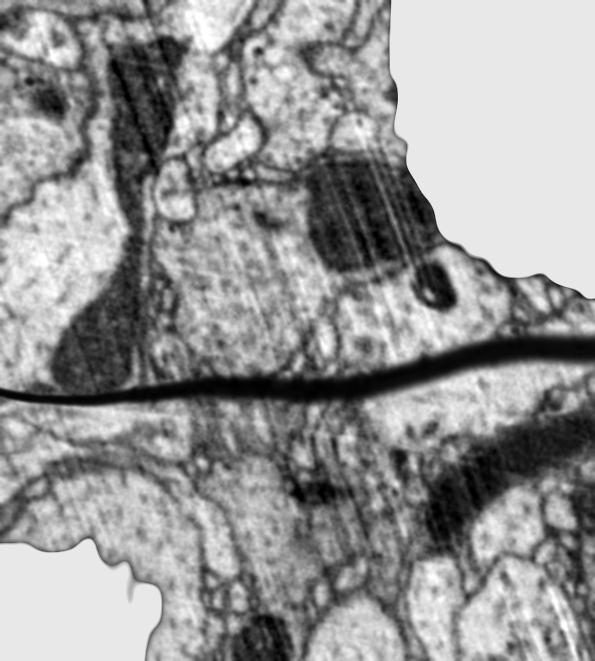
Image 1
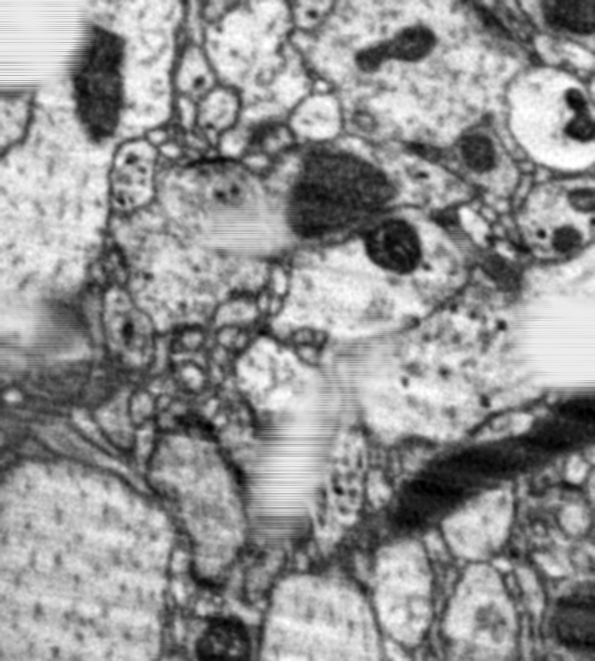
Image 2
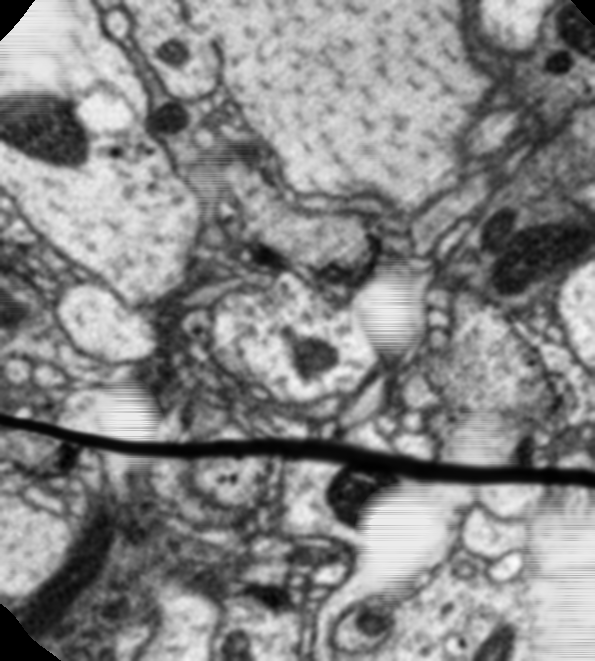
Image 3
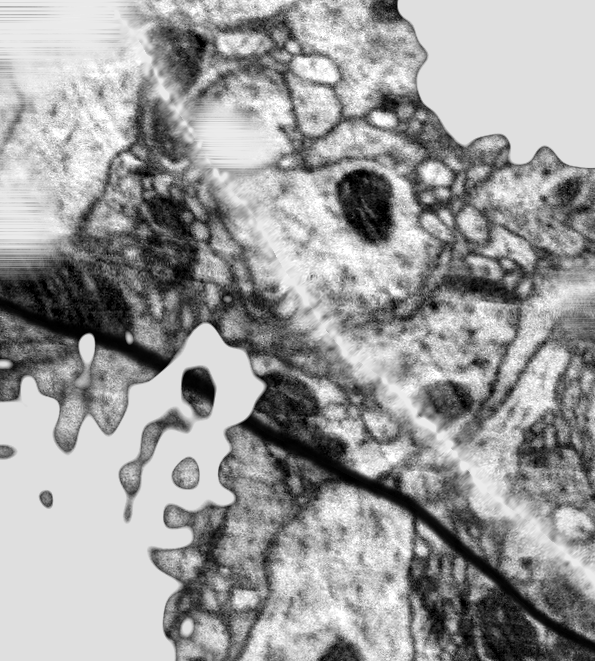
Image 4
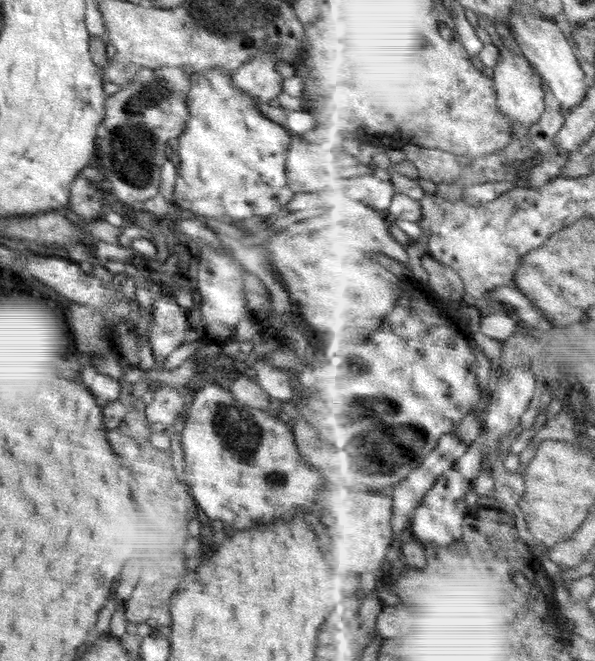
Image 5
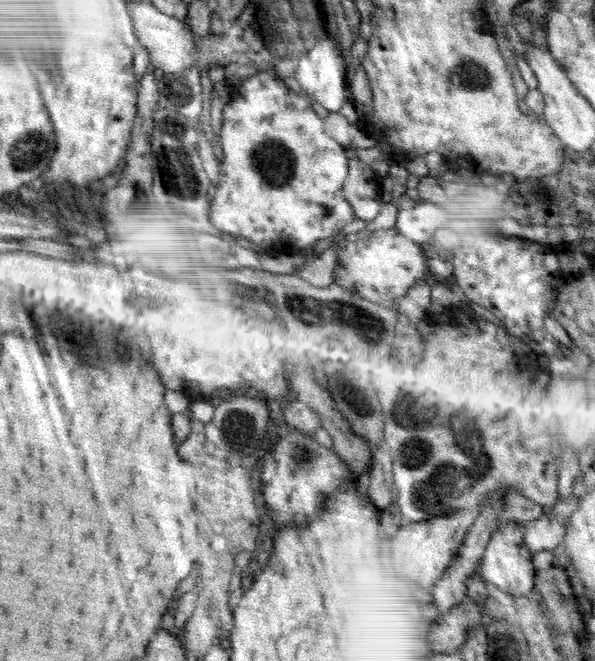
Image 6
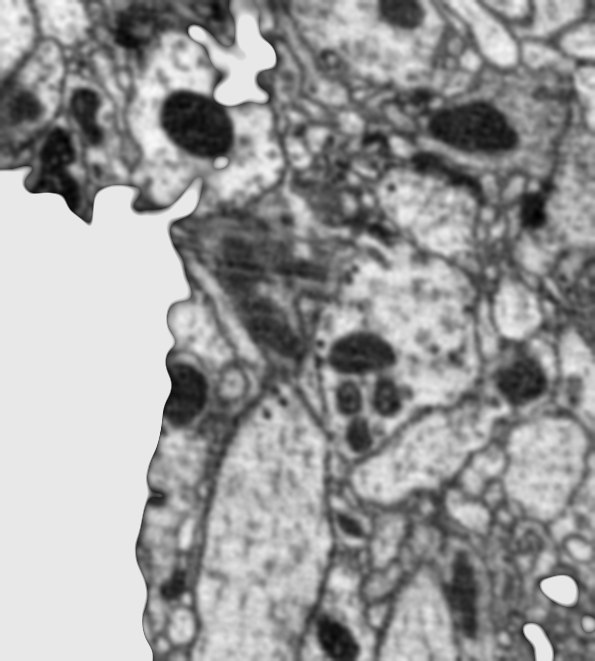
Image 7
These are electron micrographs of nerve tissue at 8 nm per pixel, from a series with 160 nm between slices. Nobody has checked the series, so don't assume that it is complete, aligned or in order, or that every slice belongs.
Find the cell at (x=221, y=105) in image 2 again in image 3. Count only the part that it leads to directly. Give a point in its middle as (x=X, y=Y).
(x=575, y=499)

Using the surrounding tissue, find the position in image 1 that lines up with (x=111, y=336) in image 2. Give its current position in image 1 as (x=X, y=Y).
(x=151, y=361)

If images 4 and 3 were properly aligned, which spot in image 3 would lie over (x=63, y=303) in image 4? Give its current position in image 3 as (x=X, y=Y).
(x=539, y=252)

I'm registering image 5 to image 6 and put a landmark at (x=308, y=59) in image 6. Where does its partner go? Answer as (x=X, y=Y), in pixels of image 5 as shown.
(x=256, y=42)

